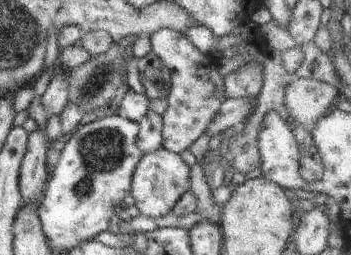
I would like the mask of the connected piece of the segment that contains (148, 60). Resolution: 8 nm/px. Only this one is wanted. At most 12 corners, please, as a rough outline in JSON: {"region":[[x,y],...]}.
{"region":[[151,50],[135,58],[151,100],[168,97],[171,77]]}

